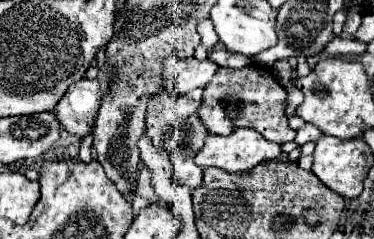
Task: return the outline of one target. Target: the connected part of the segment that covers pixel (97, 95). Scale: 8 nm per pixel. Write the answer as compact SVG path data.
M82 78L76 84L72 84L72 88L64 94L54 112L64 130L84 138L94 130L94 120L100 102L102 92L98 80Z

